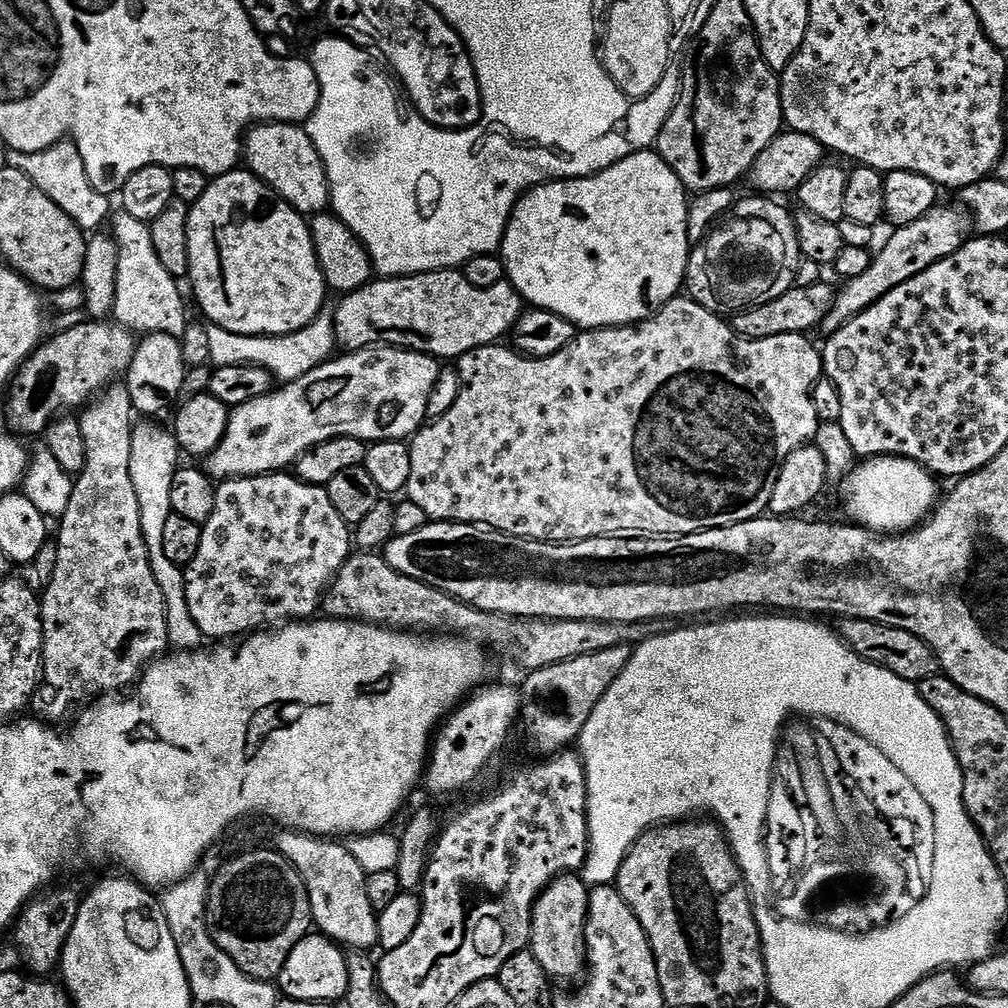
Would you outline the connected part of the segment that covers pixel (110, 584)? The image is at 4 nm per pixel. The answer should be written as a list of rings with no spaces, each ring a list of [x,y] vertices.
[[[120,382],[105,388],[78,416],[86,442],[86,466],[75,477],[69,505],[58,520],[60,540],[55,541],[58,566],[54,566],[54,574],[43,589],[40,601],[44,635],[42,683],[30,705],[41,721],[53,726],[59,725],[59,720],[66,719],[76,707],[91,705],[97,698],[115,693],[112,692],[115,688],[131,689],[143,676],[144,669],[170,648],[162,586],[158,586],[158,578],[154,578],[146,538],[142,534],[138,494],[130,478],[132,416],[132,399],[127,387]]]

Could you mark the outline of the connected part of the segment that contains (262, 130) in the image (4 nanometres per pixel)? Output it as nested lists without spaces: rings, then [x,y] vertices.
[[[275,122],[257,124],[248,129],[243,141],[242,160],[247,171],[270,185],[281,198],[290,202],[290,206],[294,206],[294,210],[311,218],[329,207],[332,195],[324,163],[303,127]]]

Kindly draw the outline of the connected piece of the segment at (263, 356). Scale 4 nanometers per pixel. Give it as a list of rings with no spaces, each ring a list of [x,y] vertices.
[[[331,311],[320,312],[314,318],[314,322],[310,322],[294,334],[286,334],[285,336],[234,334],[230,330],[222,330],[216,324],[209,323],[206,326],[206,338],[209,339],[210,361],[218,368],[253,364],[259,368],[265,368],[272,375],[273,381],[276,382],[297,380],[310,374],[310,370],[314,370],[319,364],[333,359],[338,345],[332,317]]]

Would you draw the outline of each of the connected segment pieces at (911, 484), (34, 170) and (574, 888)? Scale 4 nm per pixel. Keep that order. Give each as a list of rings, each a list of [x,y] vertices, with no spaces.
[[[878,456],[857,463],[846,477],[844,508],[851,523],[877,534],[903,534],[928,519],[938,503],[937,477],[913,460]]]
[[[71,139],[59,140],[54,146],[41,152],[12,151],[12,163],[8,167],[26,174],[30,182],[34,182],[34,186],[38,186],[38,190],[42,190],[42,194],[46,194],[46,198],[54,201],[86,234],[103,229],[109,223],[108,211],[111,210],[113,201],[98,190],[94,190],[94,186],[90,186],[82,154]]]
[[[565,874],[557,876],[551,880],[545,888],[542,895],[536,900],[532,908],[532,939],[530,941],[530,951],[534,958],[538,958],[542,970],[546,970],[549,980],[568,984],[571,980],[579,981],[586,972],[586,949],[584,946],[584,931],[588,921],[588,893],[589,885],[585,884],[576,874]]]

